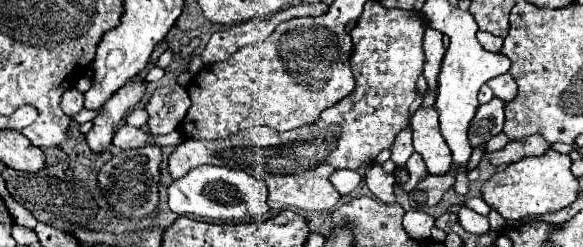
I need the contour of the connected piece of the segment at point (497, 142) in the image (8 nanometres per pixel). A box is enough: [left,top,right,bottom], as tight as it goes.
[484,132,509,154]

